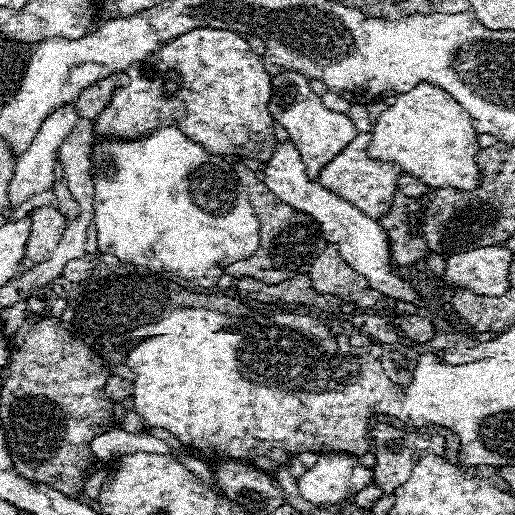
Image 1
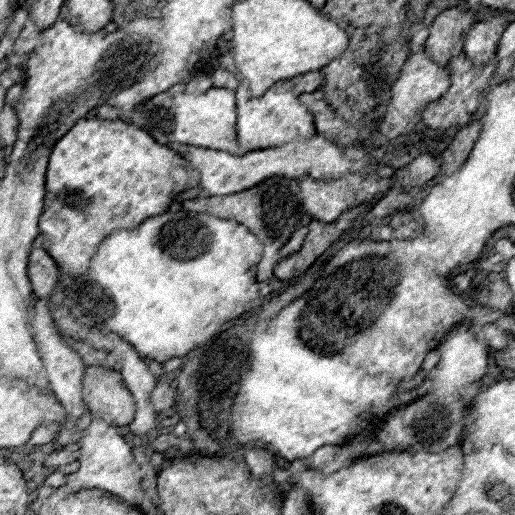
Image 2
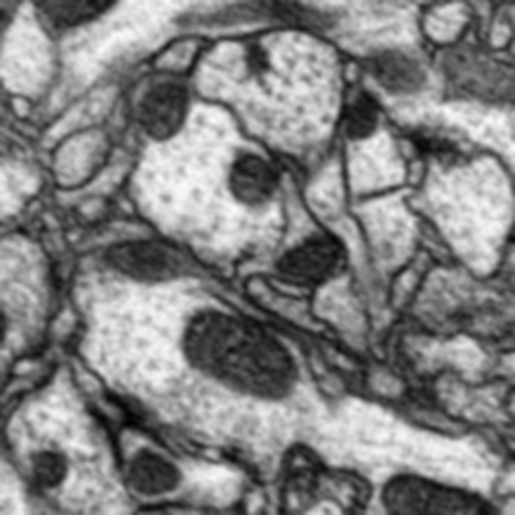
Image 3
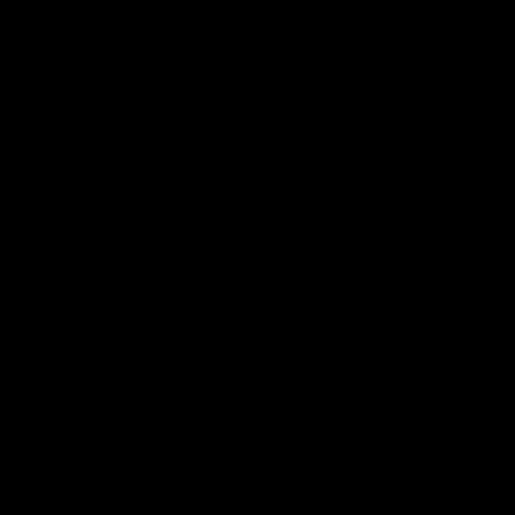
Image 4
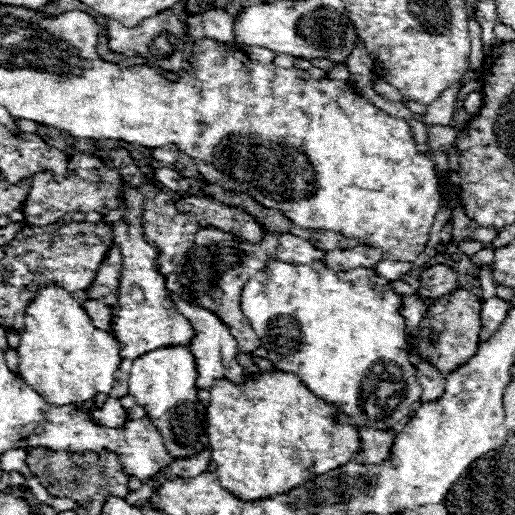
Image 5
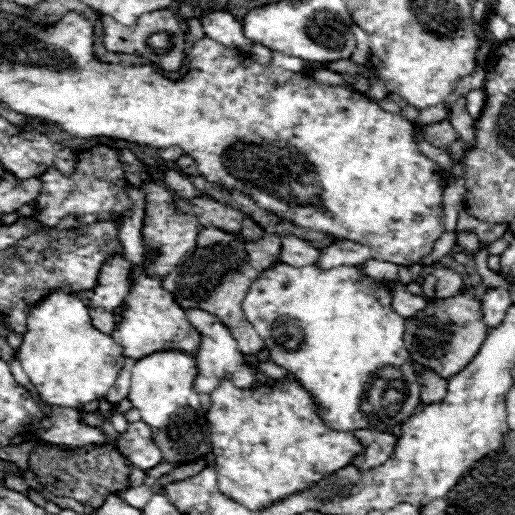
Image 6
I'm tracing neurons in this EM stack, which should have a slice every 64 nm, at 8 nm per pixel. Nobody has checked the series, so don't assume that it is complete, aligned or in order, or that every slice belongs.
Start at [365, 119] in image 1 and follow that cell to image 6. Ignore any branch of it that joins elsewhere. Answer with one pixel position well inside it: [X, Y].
[120, 391]

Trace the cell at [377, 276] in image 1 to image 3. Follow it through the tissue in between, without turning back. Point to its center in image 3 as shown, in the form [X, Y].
[325, 192]

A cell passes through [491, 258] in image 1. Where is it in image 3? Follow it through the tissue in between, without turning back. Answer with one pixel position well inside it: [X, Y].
[427, 353]

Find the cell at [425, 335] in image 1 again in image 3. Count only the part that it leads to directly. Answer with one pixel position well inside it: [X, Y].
[381, 382]

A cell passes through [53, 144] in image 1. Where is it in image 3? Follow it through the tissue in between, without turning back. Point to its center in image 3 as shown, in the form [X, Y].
[93, 109]

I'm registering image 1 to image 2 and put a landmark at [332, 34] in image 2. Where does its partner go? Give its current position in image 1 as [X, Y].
[463, 173]

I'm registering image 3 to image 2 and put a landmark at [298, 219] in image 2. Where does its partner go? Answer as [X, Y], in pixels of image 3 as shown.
[307, 284]

